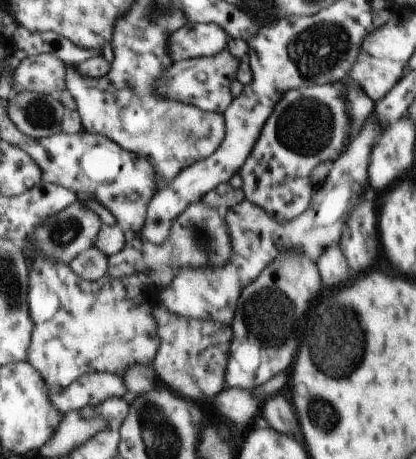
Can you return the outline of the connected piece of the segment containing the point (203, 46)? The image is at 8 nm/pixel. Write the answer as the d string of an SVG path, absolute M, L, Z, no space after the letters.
M196 23L182 26L168 38L172 61L210 58L228 46L228 34L215 23Z

